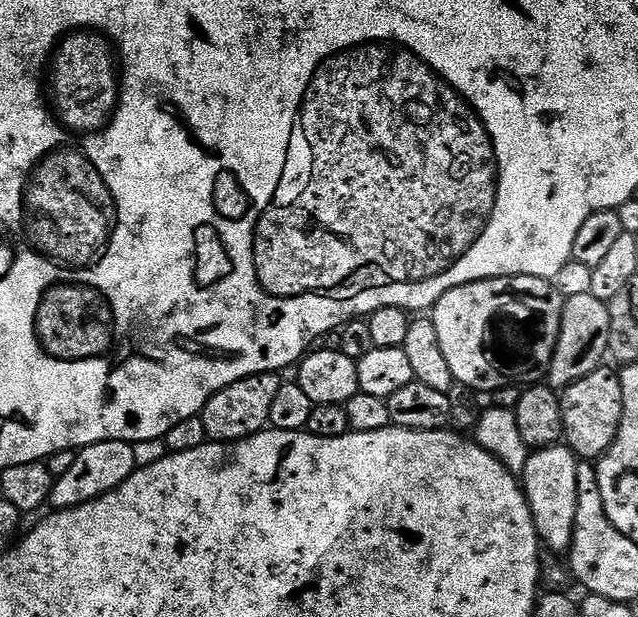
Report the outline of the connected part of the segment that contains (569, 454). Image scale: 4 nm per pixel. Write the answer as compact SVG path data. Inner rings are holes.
M552 444L538 451L535 451L536 460L533 460L530 455L525 459L530 463L528 472L521 472L526 475L526 488L532 500L531 506L534 506L534 515L531 518L538 518L538 525L534 527L537 537L552 550L556 552L567 551L572 543L572 535L574 529L574 519L576 519L577 508L580 504L578 499L578 470L580 466L576 454L568 447L558 446L559 444Z

